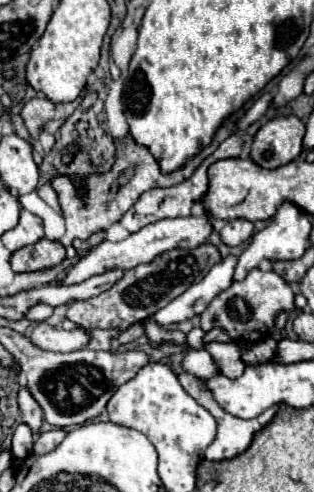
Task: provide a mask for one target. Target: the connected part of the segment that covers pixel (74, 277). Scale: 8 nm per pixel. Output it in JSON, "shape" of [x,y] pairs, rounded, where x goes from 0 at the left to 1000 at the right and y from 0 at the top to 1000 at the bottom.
{"shape":[[[666,435],[640,439],[640,443],[621,443],[621,439],[596,439],[596,443],[551,443],[551,447],[513,447],[513,451],[487,451],[462,463],[449,463],[443,472],[430,476],[411,476],[398,488],[385,492],[341,492],[328,488],[322,496],[309,496],[303,504],[290,504],[245,537],[232,537],[220,545],[220,553],[201,561],[194,577],[201,581],[226,581],[226,577],[252,577],[252,573],[271,573],[277,565],[303,561],[303,557],[328,557],[341,549],[366,549],[366,545],[385,545],[385,549],[417,549],[424,541],[443,541],[443,537],[468,537],[481,533],[500,516],[519,516],[532,508],[551,508],[551,504],[615,504],[615,500],[640,500],[666,476],[672,476],[678,459],[672,459],[672,447],[666,447]]]}

